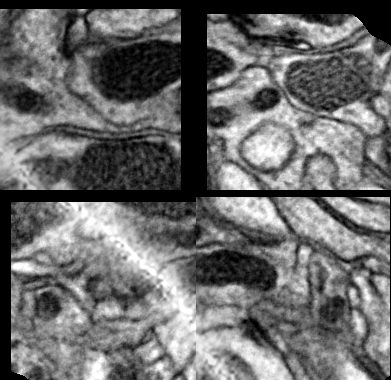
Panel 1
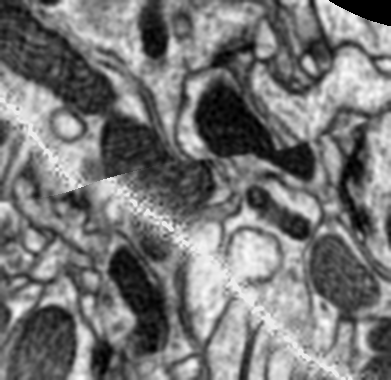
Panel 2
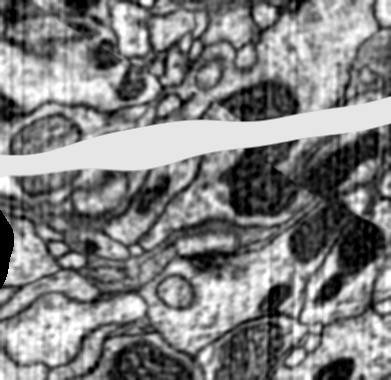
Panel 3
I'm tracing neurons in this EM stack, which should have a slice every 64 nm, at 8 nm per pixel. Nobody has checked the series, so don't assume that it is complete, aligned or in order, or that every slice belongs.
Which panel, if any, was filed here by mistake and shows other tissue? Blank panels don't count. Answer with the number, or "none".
none

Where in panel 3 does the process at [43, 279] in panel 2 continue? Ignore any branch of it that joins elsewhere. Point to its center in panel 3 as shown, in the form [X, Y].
[166, 32]

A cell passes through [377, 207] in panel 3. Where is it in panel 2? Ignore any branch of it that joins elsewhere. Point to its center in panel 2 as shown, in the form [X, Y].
[354, 81]

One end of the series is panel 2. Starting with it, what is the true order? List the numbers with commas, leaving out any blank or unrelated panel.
2, 1, 3

